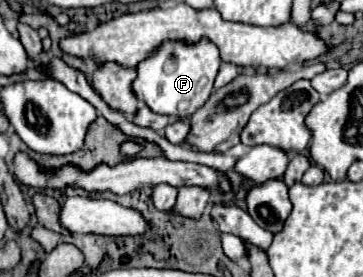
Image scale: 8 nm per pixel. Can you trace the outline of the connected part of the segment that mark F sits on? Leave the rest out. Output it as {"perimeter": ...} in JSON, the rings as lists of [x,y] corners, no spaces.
{"perimeter":[[[207,38],[201,42],[187,44],[181,40],[163,42],[145,62],[137,64],[137,78],[133,80],[133,94],[137,100],[149,106],[155,114],[177,114],[189,118],[199,106],[207,102],[213,92],[213,80],[221,66],[221,56],[217,46]]]}

